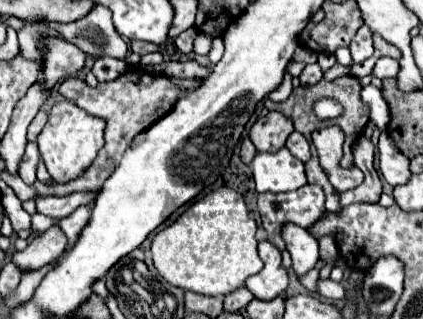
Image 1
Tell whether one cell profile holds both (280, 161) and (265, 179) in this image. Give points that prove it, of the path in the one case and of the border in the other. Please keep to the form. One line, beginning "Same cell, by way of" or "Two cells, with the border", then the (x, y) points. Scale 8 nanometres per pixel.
Same cell, by way of (278, 173)

